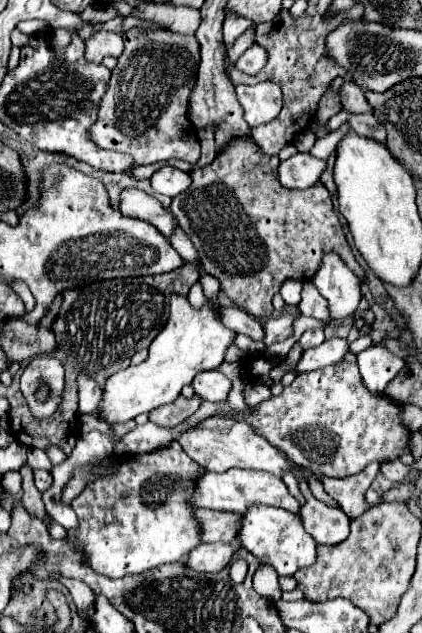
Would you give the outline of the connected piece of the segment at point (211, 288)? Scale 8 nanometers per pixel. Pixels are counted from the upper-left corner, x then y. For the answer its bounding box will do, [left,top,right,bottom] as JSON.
[201,273,219,297]

